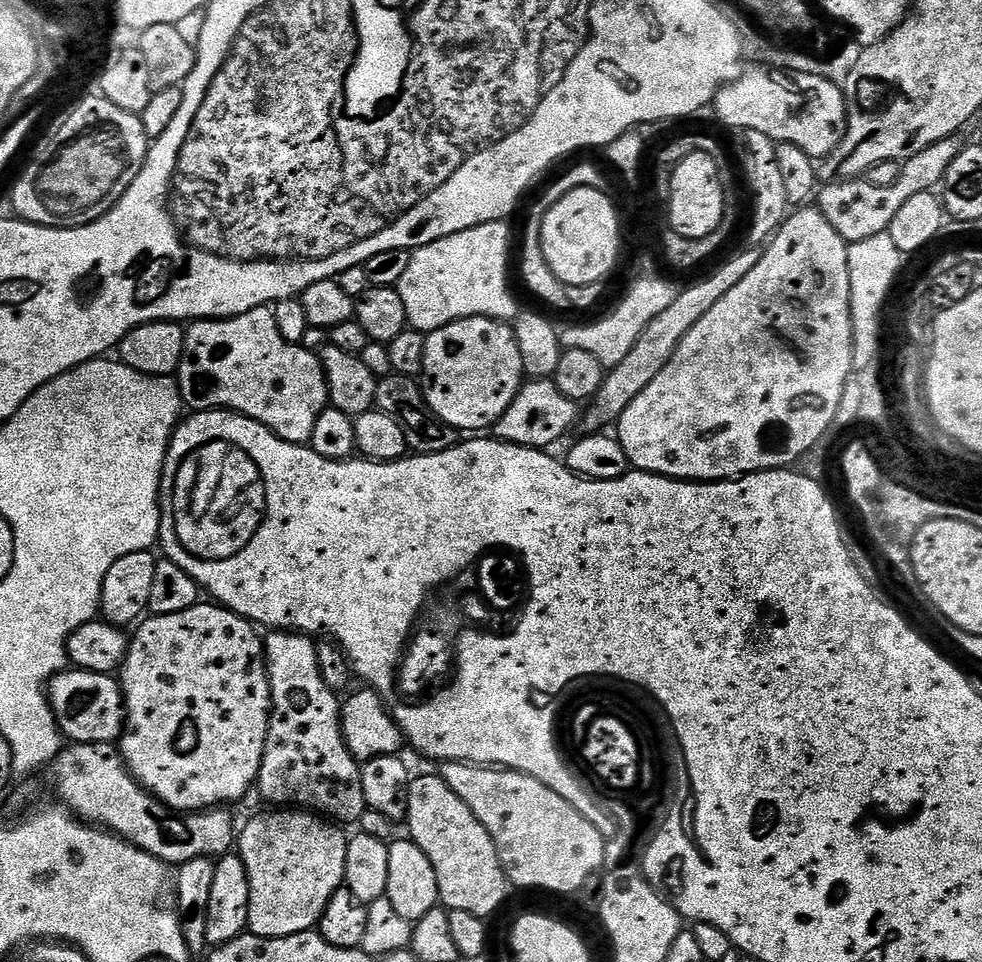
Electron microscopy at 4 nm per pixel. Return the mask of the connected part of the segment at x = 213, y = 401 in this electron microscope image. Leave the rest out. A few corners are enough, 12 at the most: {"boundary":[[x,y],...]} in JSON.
{"boundary":[[272,308],[194,320],[180,398],[307,445],[320,357]]}

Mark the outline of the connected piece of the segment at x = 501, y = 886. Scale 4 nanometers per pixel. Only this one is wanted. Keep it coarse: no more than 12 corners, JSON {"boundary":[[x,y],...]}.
{"boundary":[[443,775],[408,786],[407,835],[439,903],[491,918],[510,885]]}

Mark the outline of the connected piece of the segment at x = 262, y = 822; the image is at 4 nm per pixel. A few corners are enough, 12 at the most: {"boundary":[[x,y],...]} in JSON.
{"boundary":[[292,810],[238,832],[247,931],[313,931],[349,837]]}

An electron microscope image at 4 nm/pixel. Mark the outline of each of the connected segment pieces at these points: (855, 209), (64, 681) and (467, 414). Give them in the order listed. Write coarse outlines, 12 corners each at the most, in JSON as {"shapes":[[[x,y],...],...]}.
{"shapes":[[[962,144],[903,161],[897,180],[825,183],[821,214],[847,245],[887,232],[910,198],[943,181]],[[65,670],[46,689],[65,741],[115,745],[124,693],[107,672]],[[511,323],[427,333],[422,391],[460,434],[506,414],[526,377]]]}

